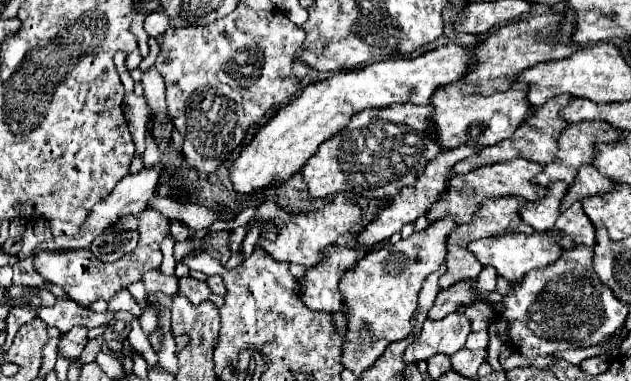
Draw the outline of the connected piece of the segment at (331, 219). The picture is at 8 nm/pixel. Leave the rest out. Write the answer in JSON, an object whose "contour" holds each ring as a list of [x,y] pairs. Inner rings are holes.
{"contour":[[[338,194],[332,200],[332,204],[324,206],[322,210],[302,212],[294,220],[296,222],[288,222],[280,228],[280,234],[274,242],[260,238],[256,246],[262,246],[278,262],[294,262],[294,264],[304,264],[308,268],[314,268],[314,264],[318,264],[318,260],[322,260],[322,252],[326,252],[326,248],[330,244],[336,244],[338,238],[342,238],[344,234],[350,232],[350,228],[354,228],[362,222],[362,208],[356,202]]]}

